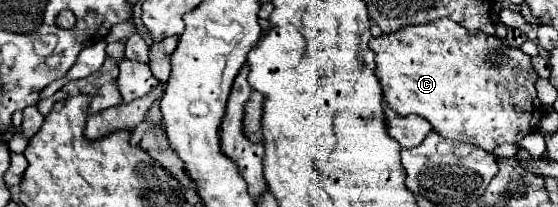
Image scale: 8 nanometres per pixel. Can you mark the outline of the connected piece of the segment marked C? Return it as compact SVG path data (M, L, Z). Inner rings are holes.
M438 19L438 21L432 21L432 23L426 23L426 25L414 25L414 27L406 27L406 29L398 29L398 33L388 33L388 35L380 35L380 37L372 37L370 39L370 49L376 53L376 75L382 83L382 89L384 89L384 99L388 103L390 109L394 109L398 115L420 115L424 119L430 121L430 125L434 127L436 133L440 133L442 137L448 137L448 139L456 139L456 141L462 141L462 143L472 143L472 145L478 145L482 147L484 151L492 153L498 145L502 143L518 143L524 135L532 133L538 129L538 123L542 119L542 103L540 99L536 97L536 89L534 89L534 83L538 81L538 75L530 63L530 57L518 49L518 47L510 47L504 39L496 37L496 35L486 35L486 33L474 33L474 31L468 31L464 27L460 27L458 23L450 21L450 19Z

